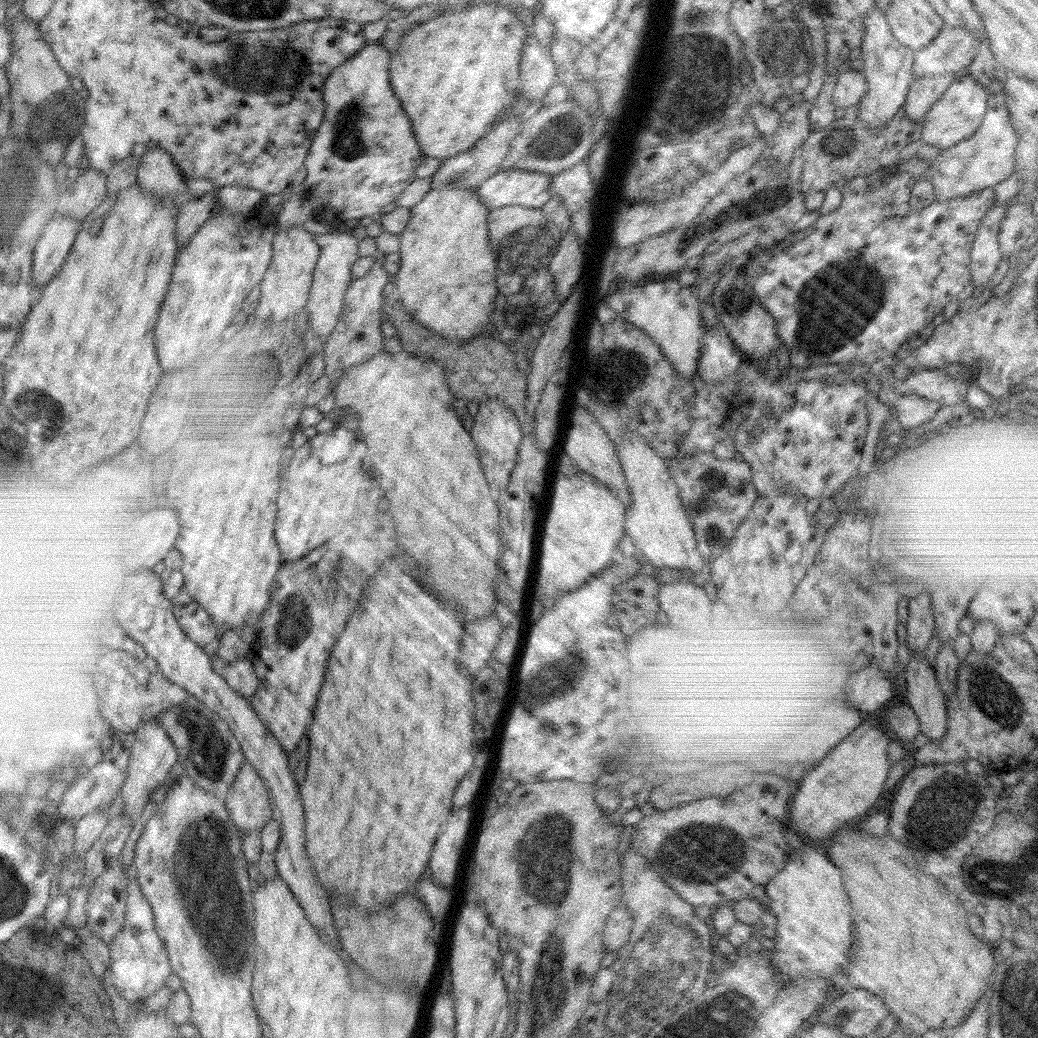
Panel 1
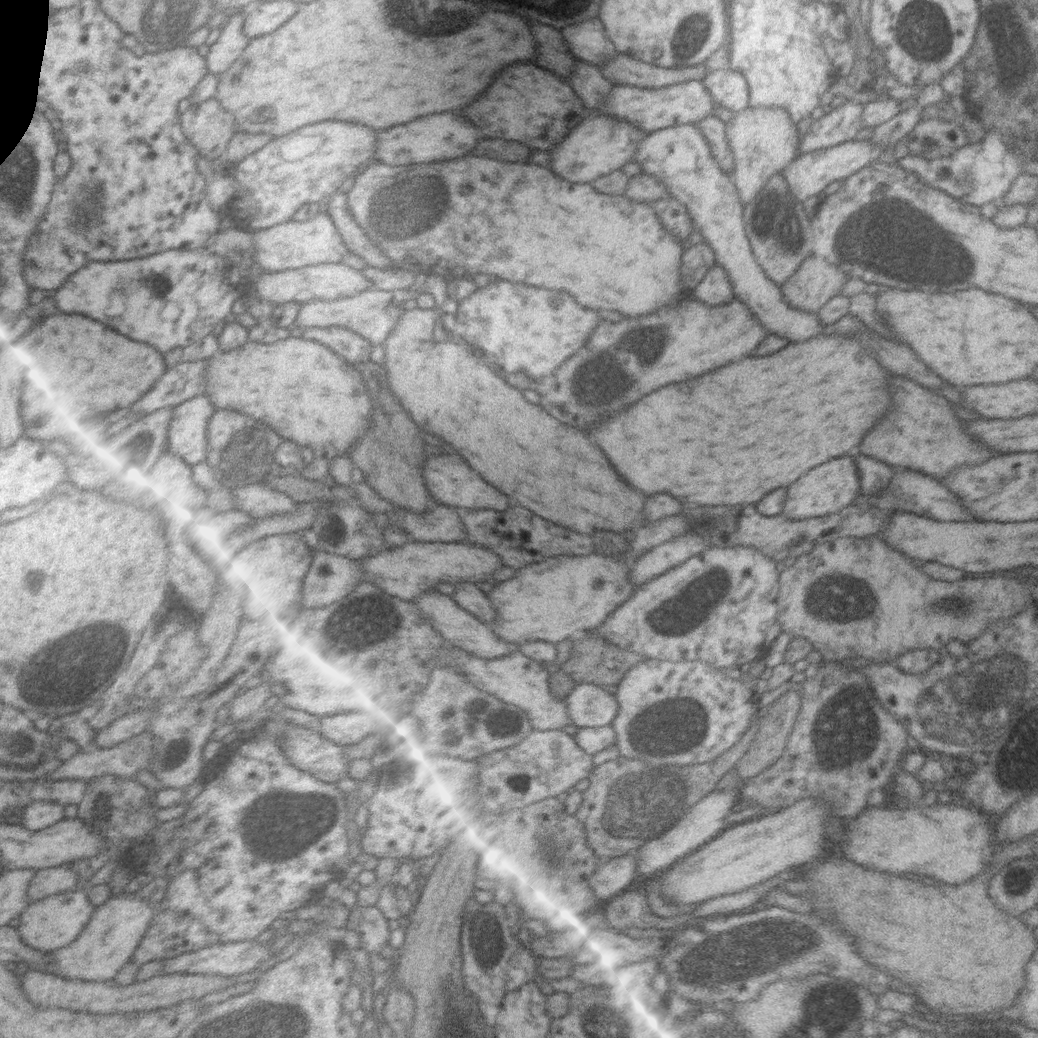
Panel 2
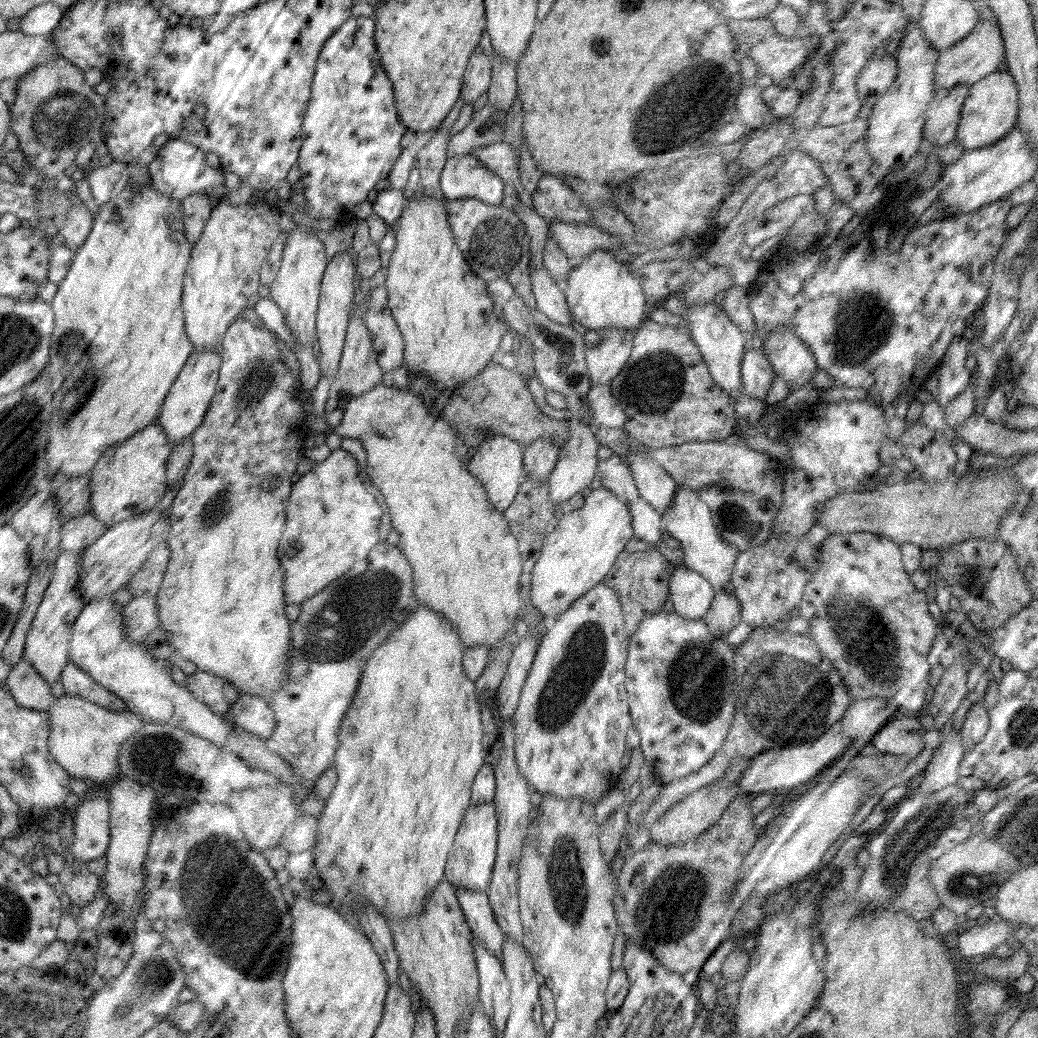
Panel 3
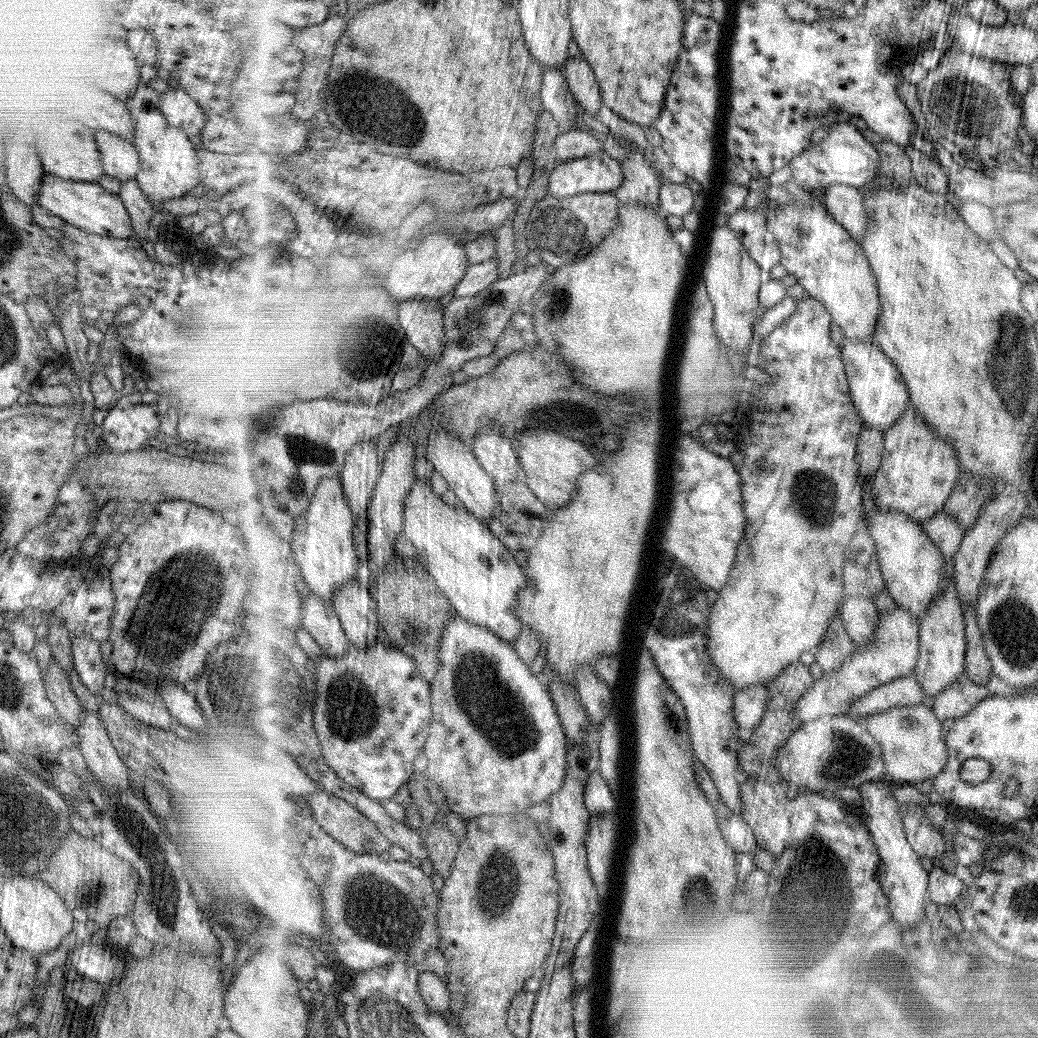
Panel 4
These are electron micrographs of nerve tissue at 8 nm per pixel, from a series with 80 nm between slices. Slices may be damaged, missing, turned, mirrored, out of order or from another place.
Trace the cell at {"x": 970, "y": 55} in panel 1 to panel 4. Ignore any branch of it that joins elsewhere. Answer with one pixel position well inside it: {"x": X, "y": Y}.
{"x": 97, "y": 111}

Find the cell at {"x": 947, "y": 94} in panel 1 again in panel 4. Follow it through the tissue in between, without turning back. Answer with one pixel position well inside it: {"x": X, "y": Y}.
{"x": 68, "y": 149}

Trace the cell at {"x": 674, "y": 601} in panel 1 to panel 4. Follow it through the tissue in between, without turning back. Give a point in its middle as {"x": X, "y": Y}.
{"x": 355, "y": 612}

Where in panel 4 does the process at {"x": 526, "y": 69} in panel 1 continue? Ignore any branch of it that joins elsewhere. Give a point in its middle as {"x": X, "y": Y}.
{"x": 580, "y": 80}

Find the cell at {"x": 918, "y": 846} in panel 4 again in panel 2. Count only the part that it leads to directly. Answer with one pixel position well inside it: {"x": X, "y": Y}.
{"x": 845, "y": 123}

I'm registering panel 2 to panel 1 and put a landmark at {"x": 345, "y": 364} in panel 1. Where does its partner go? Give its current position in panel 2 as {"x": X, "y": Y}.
{"x": 389, "y": 310}

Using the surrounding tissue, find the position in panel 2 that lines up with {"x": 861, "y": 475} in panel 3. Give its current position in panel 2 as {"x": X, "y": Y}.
{"x": 433, "y": 836}

